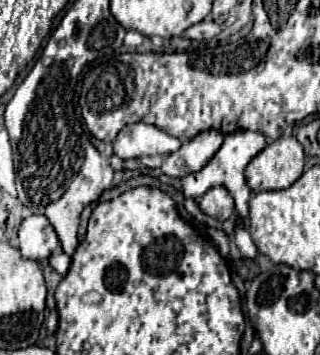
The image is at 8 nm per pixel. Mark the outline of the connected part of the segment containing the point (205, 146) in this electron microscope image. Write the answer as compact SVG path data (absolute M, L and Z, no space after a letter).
M218 130L200 132L198 136L188 140L180 150L166 156L164 164L158 168L158 174L184 178L192 172L198 172L212 160L212 156L220 150L222 142L224 142L224 136Z

